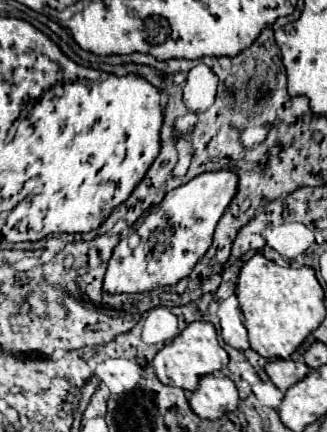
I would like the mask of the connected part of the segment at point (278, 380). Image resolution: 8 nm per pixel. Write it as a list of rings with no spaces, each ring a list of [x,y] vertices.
[[[276,360],[276,362],[270,362],[270,364],[266,366],[266,372],[268,372],[268,376],[272,378],[272,382],[274,382],[282,392],[286,392],[292,384],[300,382],[302,378],[306,378],[306,374],[310,372],[310,368],[308,368],[304,362]]]

